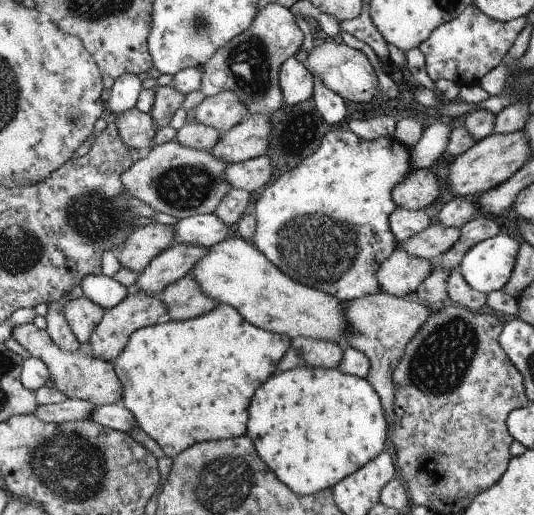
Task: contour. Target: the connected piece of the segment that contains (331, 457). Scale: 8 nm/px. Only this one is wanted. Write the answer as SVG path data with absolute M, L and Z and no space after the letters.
M296 368L296 370L287 370L286 372L274 373L254 394L254 398L250 400L250 418L248 418L247 435L252 439L256 452L262 458L262 462L266 466L270 466L270 470L274 472L276 478L286 484L294 494L306 496L316 494L321 490L332 489L340 480L344 480L346 476L354 474L355 470L360 470L362 466L366 466L370 460L374 460L378 454L384 452L386 440L388 439L389 431L386 426L384 410L382 408L380 397L374 387L368 382L366 378L358 378L358 376L348 376L342 374L338 369L325 368Z

